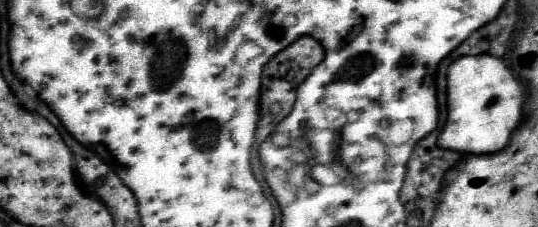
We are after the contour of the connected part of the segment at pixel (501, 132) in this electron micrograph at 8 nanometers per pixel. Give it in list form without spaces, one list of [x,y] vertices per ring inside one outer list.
[[[490,54],[462,56],[448,68],[448,120],[438,146],[468,154],[502,150],[522,116],[522,88],[500,58]]]

